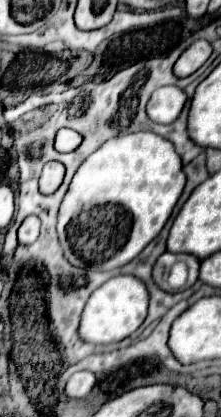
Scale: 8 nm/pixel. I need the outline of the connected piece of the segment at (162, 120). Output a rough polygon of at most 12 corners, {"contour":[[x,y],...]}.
{"contour":[[177,86],[157,88],[147,102],[147,116],[171,124],[187,96]]}

